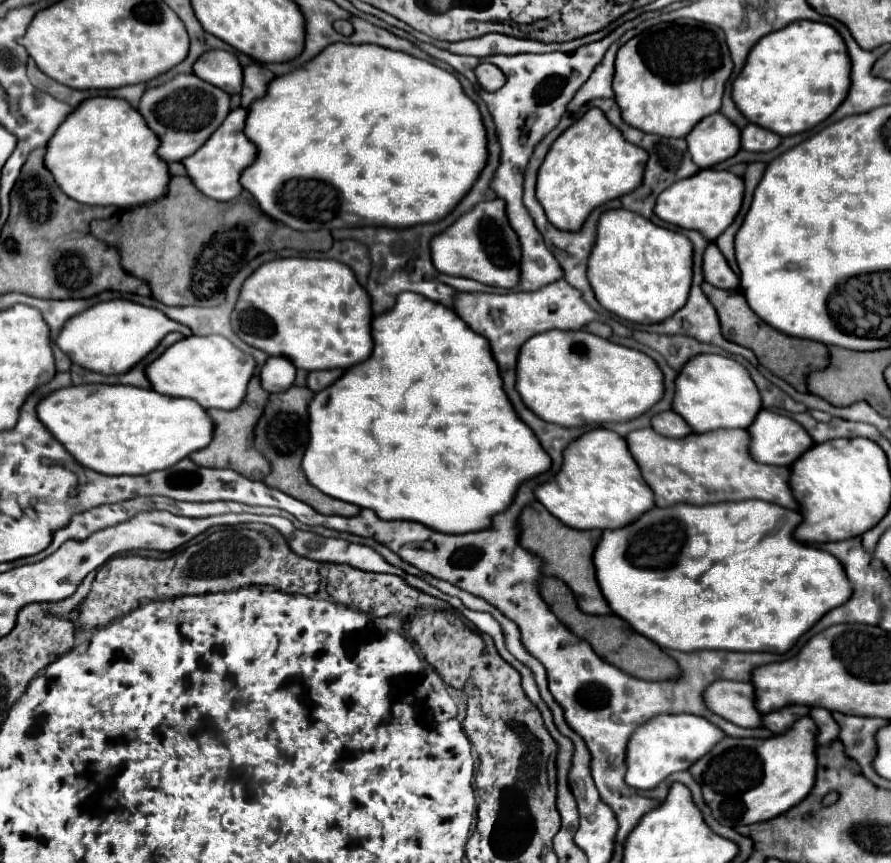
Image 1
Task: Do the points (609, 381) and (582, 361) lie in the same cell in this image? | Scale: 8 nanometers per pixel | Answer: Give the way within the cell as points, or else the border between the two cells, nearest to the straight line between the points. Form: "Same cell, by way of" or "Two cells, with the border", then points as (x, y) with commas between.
Same cell, by way of (597, 374)

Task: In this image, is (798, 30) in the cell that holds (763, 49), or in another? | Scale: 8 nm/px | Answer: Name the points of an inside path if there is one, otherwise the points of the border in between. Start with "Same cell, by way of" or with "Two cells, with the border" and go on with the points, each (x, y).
Same cell, by way of (770, 55), (793, 47)

